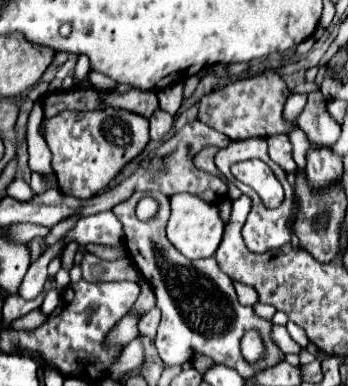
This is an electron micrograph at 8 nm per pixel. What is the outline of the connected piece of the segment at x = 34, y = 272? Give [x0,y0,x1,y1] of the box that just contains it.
[19,240,65,300]

